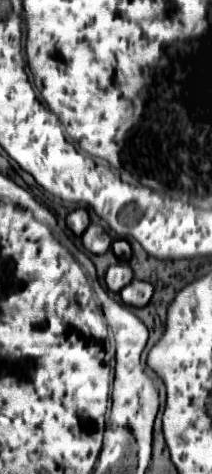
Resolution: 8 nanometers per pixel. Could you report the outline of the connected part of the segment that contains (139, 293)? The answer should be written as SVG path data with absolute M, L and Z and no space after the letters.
M134 279L132 283L128 283L122 291L120 291L120 297L122 297L122 301L126 303L126 305L130 305L130 307L144 307L148 301L150 301L150 297L152 297L152 285L148 283L148 281L138 281L138 279Z

